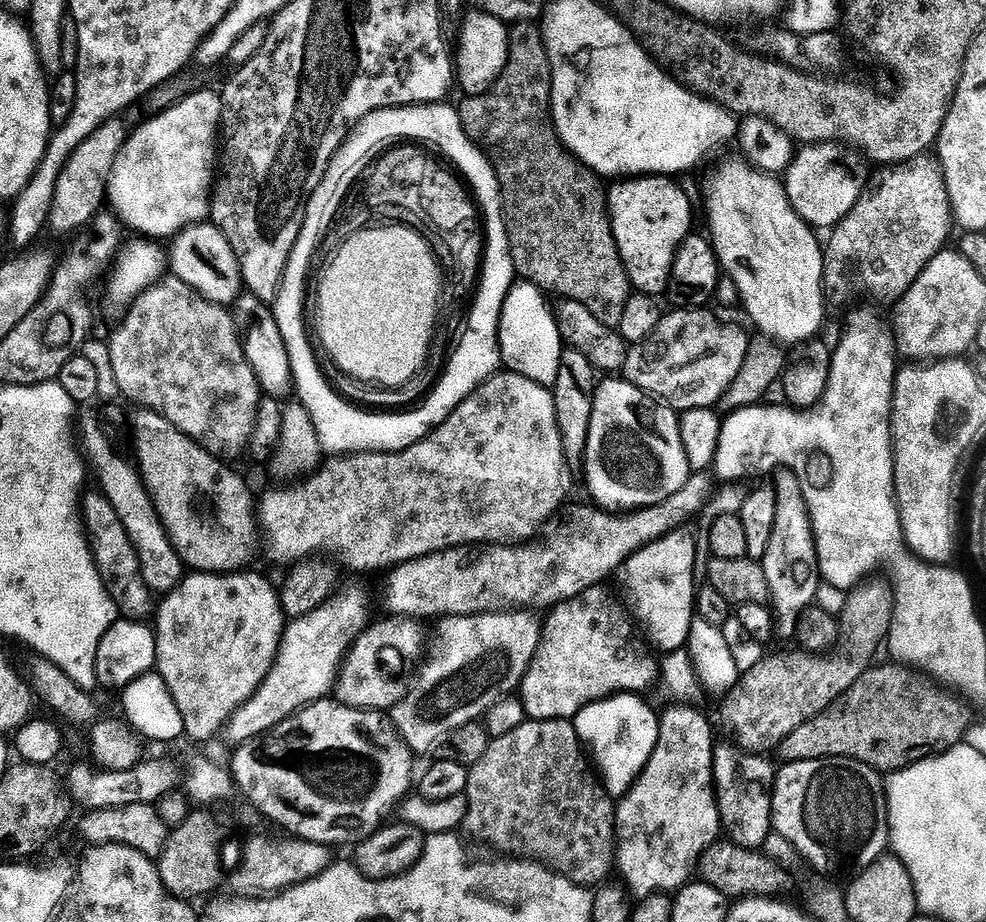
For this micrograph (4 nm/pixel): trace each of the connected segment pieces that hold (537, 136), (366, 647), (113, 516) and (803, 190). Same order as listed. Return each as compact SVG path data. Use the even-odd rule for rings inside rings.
M523 27L511 29L508 57L498 82L481 96L469 96L458 104L460 121L470 140L486 153L492 164L495 187L500 192L502 232L508 238L515 275L521 281L540 289L545 294L558 296L561 301L580 303L589 317L605 324L605 329L615 330L620 321L622 306L626 306L634 289L628 281L622 258L618 254L612 233L612 217L608 214L608 193L601 177L591 168L581 164L560 141L556 123L552 121L550 69L539 41L523 32Z
M392 616L387 619L377 624L376 621L369 623L344 657L334 696L348 708L365 708L367 712L378 713L395 708L406 691L406 684L396 677L404 668L404 660L419 661L425 655L424 628L419 619L411 616Z
M104 494L97 495L85 495L82 500L84 531L92 546L96 569L114 602L117 613L131 622L147 621L154 612L154 593L148 589L142 578L142 566L138 562L134 542L130 542L126 526L122 526L122 518L118 518L118 510L114 510L114 506Z
M814 144L802 149L789 161L784 172L784 185L792 208L809 227L821 230L843 223L862 198L860 181L842 165L842 154L836 144Z

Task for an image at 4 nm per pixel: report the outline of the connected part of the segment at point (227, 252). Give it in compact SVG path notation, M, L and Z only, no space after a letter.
M211 222L193 224L192 227L185 228L179 236L175 237L171 244L171 275L186 282L186 286L190 286L195 292L202 294L214 304L232 306L241 299L242 281L238 258L230 246L230 242L226 242L222 230L218 230L215 224Z

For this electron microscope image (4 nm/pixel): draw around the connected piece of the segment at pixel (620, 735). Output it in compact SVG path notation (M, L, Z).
M617 694L607 700L587 704L574 718L580 743L586 749L587 755L602 781L603 791L612 798L623 798L629 792L642 774L642 770L650 762L650 758L654 754L654 746L658 742L660 721L657 713L652 713L651 706L643 704L640 700L643 699L636 694Z

